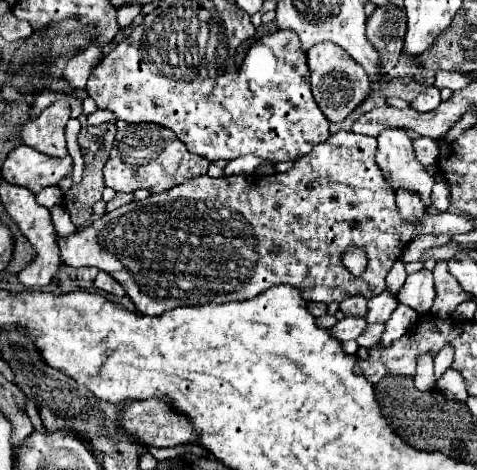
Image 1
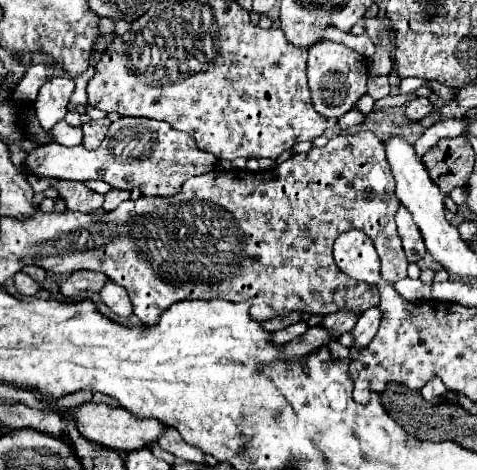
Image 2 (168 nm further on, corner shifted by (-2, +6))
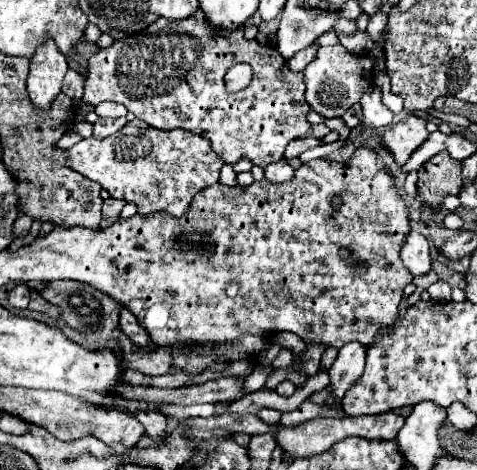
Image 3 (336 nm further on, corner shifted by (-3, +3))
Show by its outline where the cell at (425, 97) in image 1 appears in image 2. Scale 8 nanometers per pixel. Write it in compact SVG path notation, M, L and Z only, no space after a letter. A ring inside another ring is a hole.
M417 96L417 98L413 98L413 100L407 104L405 116L407 116L409 120L417 122L417 120L423 120L431 110L433 110L433 106L431 106L429 98L425 98L425 96Z

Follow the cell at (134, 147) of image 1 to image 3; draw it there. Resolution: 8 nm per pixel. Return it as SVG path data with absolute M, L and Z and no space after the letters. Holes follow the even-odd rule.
M140 119L128 121L116 135L110 135L102 141L94 137L82 139L68 151L68 163L80 175L86 175L88 179L100 183L102 189L106 189L112 199L124 199L126 203L134 203L138 207L138 213L144 217L158 211L168 213L172 217L186 215L194 195L204 187L216 183L220 179L220 167L224 165L224 161L220 161L220 155L216 155L216 151L212 149L210 139L192 135L184 129L174 129L174 131L152 129Z

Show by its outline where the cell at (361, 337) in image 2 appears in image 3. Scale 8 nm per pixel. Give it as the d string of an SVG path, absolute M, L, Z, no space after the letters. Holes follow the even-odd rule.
M346 343L340 351L332 367L328 369L330 385L332 385L332 395L342 403L346 391L360 379L364 373L364 361L366 361L366 351L360 343Z

